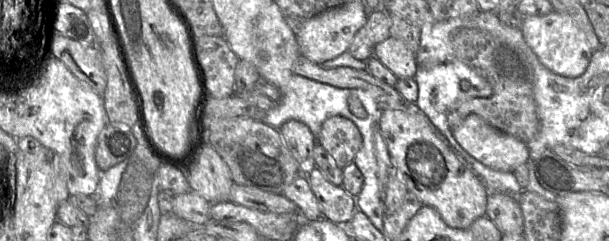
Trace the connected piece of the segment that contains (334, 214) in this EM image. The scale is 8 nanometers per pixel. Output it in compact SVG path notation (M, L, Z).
M318 169L304 175L308 178L323 217L335 224L352 221L357 211L356 199L353 195L341 185L335 185L326 180Z

